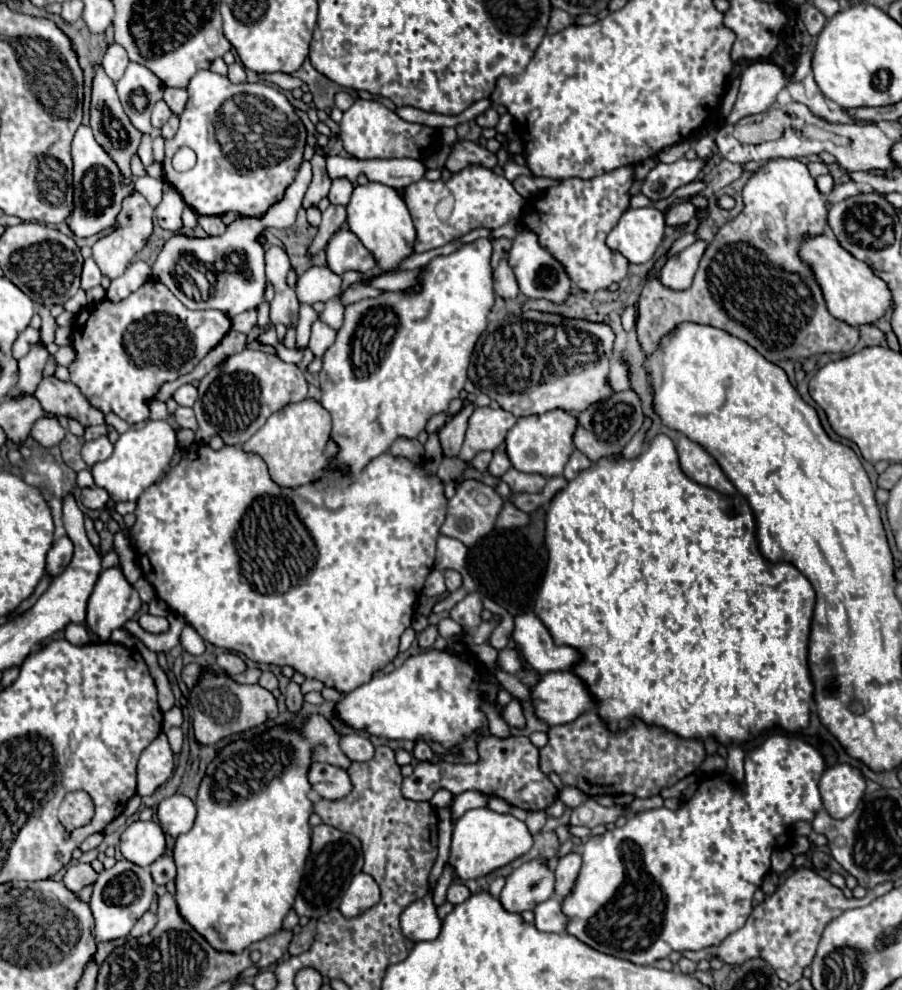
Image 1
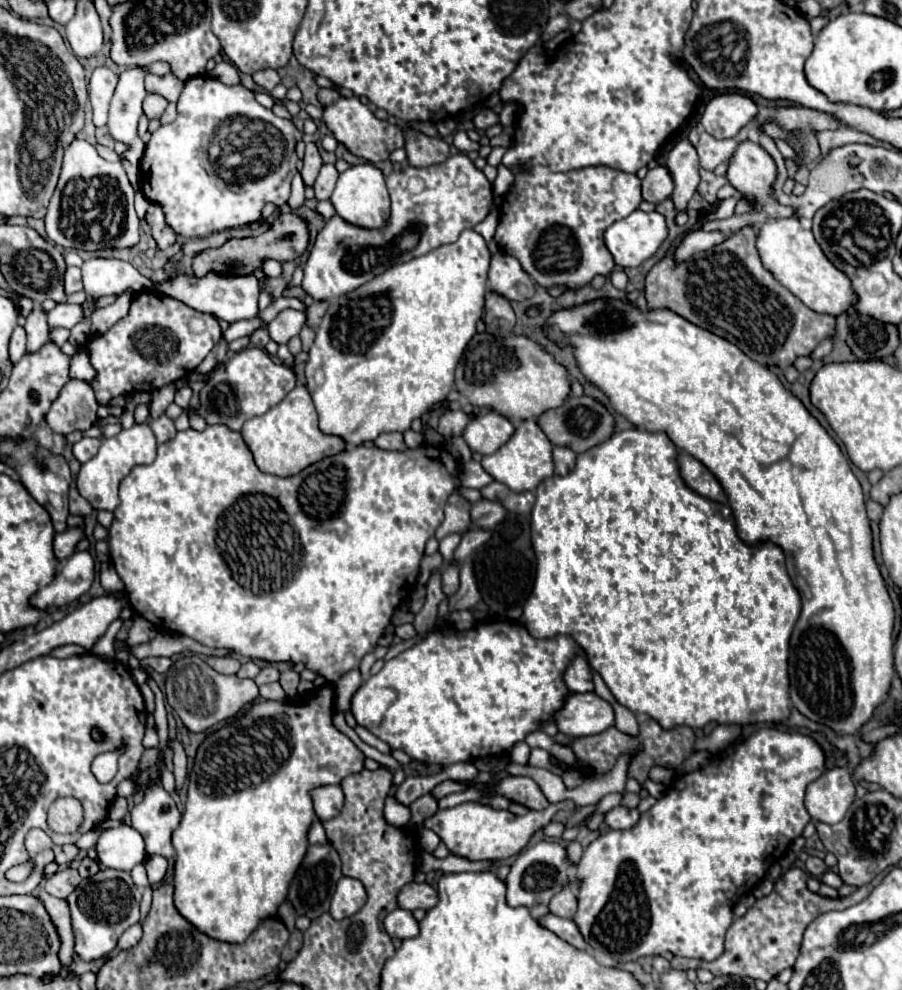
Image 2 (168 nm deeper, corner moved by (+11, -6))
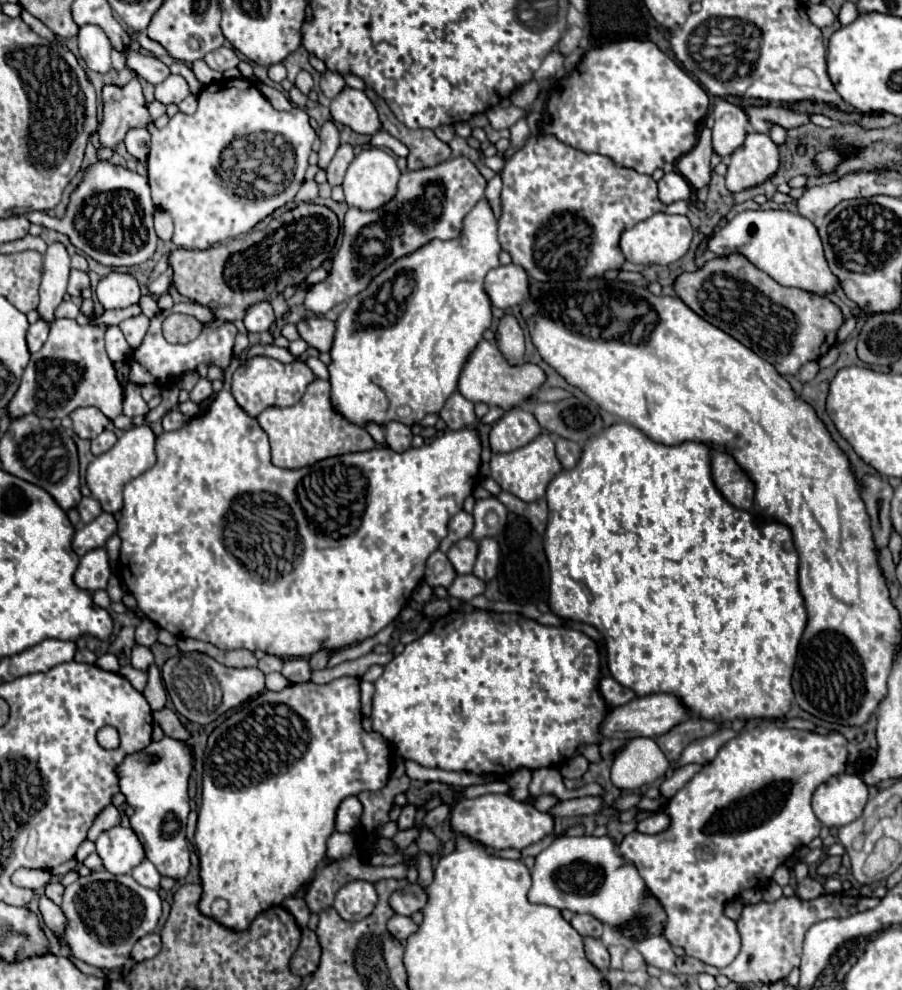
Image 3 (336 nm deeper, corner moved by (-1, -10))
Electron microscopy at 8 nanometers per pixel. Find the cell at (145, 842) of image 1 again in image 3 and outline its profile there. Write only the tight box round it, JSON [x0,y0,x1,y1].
[97,826,145,874]

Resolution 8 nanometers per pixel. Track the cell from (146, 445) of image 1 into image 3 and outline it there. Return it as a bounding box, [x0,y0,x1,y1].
[87,424,155,512]

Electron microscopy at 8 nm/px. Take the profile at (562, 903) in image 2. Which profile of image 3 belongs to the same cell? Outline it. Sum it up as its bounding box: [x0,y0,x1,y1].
[571,914,603,938]

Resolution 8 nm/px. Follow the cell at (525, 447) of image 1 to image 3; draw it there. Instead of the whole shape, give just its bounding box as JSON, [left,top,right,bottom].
[491,432,563,502]

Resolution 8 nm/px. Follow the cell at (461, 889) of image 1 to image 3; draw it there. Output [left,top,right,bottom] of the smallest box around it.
[389,884,427,916]

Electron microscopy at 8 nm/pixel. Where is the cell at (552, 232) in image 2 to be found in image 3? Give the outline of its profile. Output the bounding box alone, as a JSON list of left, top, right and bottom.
[499,136,663,282]

